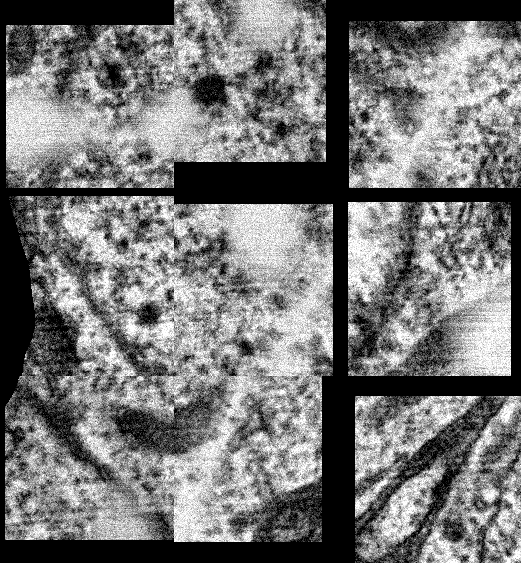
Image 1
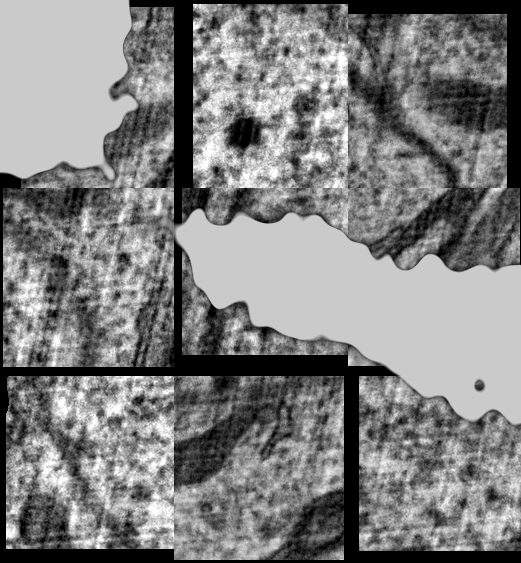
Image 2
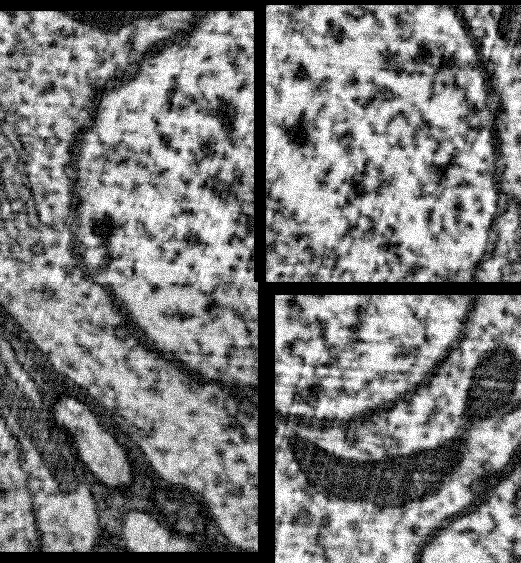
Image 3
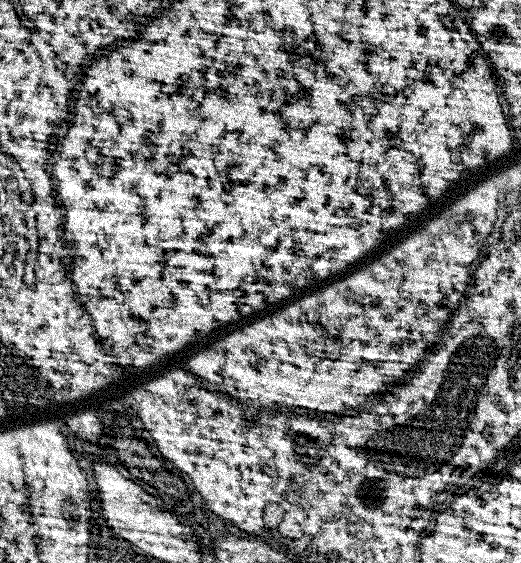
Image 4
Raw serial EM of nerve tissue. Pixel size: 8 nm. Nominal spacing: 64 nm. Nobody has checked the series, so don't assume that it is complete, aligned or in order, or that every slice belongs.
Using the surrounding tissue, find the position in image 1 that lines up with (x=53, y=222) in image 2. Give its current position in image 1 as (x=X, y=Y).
(x=405, y=51)

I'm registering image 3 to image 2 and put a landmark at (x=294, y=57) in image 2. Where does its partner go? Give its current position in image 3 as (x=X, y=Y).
(x=238, y=64)

